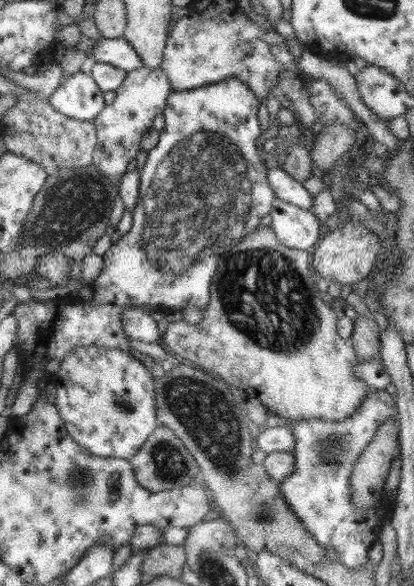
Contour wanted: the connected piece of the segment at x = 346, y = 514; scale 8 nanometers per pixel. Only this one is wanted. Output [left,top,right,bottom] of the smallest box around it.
[278,388,398,569]

